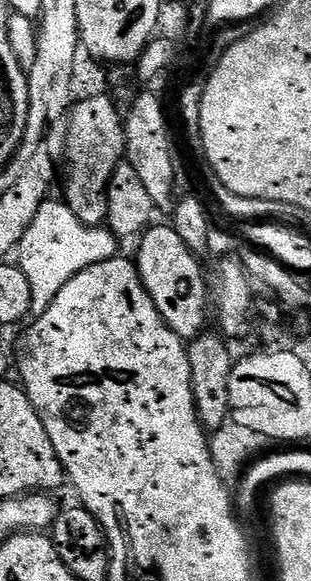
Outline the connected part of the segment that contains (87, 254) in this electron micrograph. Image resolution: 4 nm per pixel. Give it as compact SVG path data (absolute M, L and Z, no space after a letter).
M47 198L16 249L19 268L28 278L32 290L30 313L33 319L49 315L51 302L68 281L82 270L117 257L119 239L104 226L80 222L65 201Z

